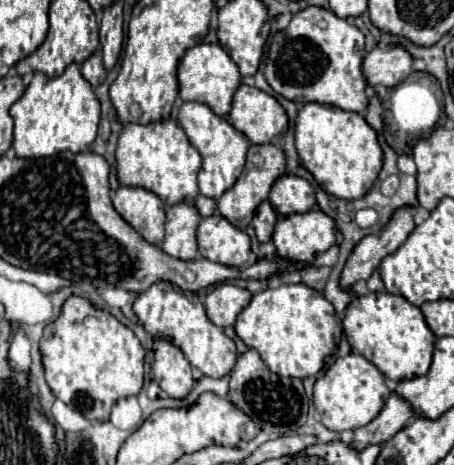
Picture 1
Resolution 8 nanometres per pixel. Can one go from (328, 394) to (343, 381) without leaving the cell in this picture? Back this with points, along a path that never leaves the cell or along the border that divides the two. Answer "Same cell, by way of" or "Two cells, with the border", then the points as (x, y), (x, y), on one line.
Same cell, by way of (335, 386)

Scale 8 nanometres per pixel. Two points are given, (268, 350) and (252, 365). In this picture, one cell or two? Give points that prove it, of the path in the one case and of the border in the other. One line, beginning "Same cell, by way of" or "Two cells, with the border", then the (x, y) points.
Two cells, with the border (249, 349), (257, 350), (259, 357), (271, 373), (280, 376), (282, 379), (297, 378), (302, 380)

